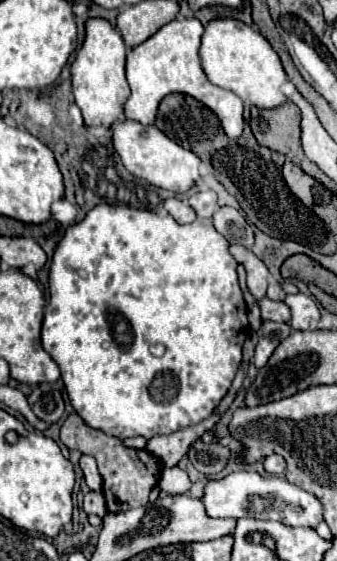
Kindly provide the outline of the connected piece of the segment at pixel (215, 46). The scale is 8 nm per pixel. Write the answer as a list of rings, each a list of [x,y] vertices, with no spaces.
[[[235,18],[211,20],[203,32],[199,56],[207,78],[215,86],[235,92],[241,100],[251,102],[257,108],[275,108],[285,102],[285,96],[279,88],[287,80],[287,74],[277,52],[257,28],[247,26]]]

